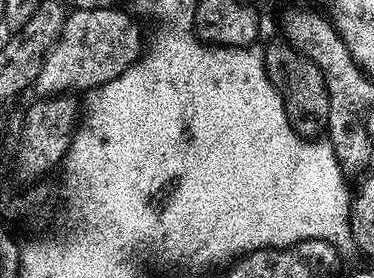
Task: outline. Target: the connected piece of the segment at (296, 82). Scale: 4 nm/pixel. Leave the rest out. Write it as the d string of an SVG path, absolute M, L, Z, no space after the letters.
M285 42L272 44L263 49L264 65L268 68L268 77L284 99L284 109L290 118L290 126L299 136L305 138L320 138L327 133L328 119L330 118L330 102L322 70L304 57L298 50Z

